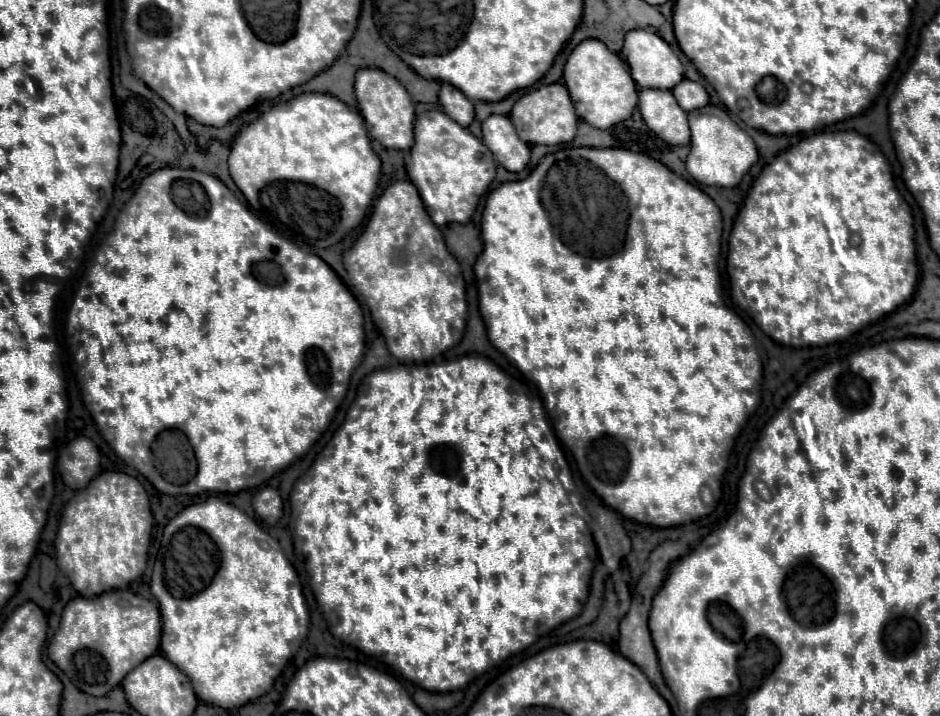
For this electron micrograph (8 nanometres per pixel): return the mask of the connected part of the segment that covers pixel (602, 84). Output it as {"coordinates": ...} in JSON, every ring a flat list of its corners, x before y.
{"coordinates":[[597,39,581,41,573,49,573,53,565,63,563,79,565,79,565,85,569,87,579,119,587,121,597,129,607,129,611,125,617,125,629,119,633,109,637,107,637,87,629,75,627,65,617,53,609,51]]}

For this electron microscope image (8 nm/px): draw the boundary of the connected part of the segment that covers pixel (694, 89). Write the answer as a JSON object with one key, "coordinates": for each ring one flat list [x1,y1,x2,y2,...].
{"coordinates":[[683,79,677,87,673,87,673,95,683,111,701,109,709,103,709,93,705,91,705,87,701,83,695,83,689,79]]}

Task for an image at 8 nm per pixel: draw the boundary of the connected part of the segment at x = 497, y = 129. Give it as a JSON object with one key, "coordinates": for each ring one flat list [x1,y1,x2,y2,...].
{"coordinates":[[491,115,483,121,483,143,507,171,519,173,529,163,529,145,519,139,507,115]]}

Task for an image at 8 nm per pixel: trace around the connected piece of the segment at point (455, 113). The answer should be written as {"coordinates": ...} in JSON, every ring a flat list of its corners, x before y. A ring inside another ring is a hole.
{"coordinates":[[443,83,441,91,439,91,439,103,443,107,443,111,455,119,459,125,469,127,471,121,475,119,475,111,473,111,473,103,469,99,465,99,465,95,461,91,457,91,457,87]]}

